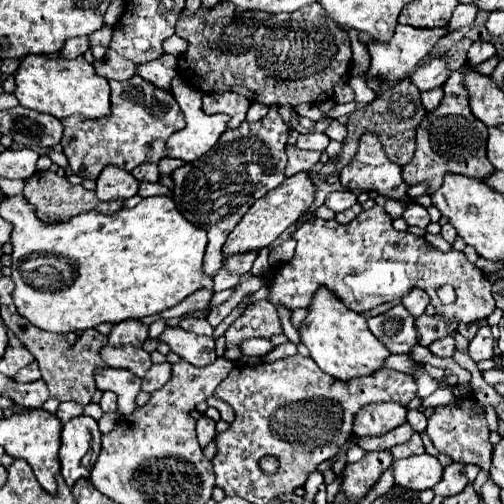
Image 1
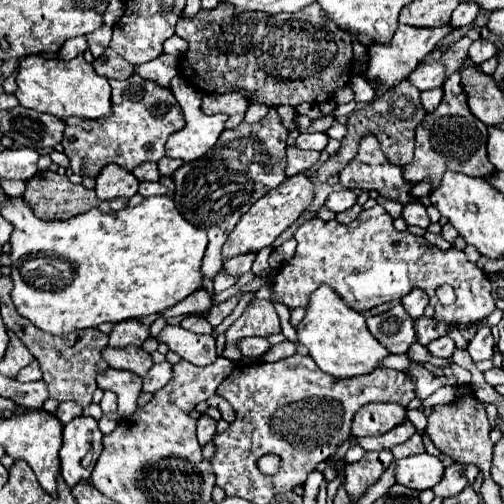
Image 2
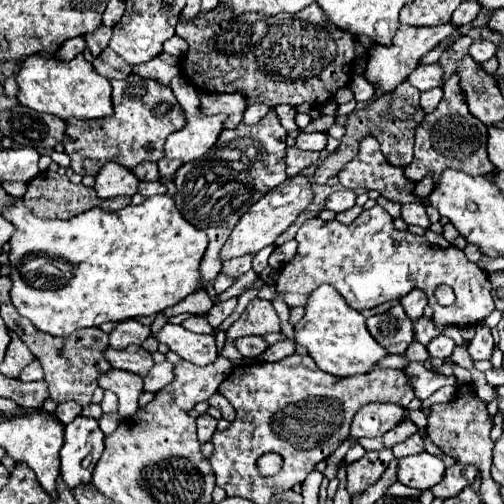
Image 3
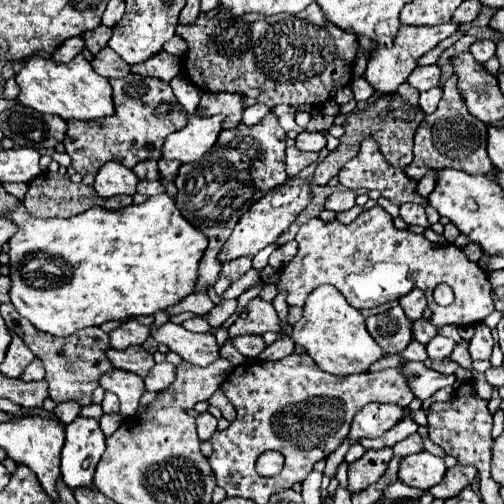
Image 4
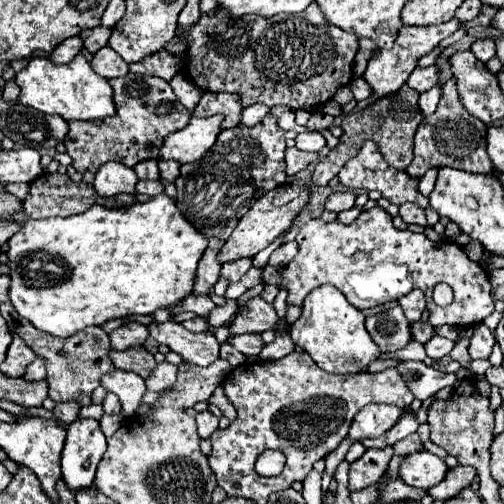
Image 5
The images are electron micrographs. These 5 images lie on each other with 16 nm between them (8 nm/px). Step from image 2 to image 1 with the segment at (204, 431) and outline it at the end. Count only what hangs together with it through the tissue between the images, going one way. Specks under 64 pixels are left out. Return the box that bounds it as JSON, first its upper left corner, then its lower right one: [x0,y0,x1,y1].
[196,416,216,446]

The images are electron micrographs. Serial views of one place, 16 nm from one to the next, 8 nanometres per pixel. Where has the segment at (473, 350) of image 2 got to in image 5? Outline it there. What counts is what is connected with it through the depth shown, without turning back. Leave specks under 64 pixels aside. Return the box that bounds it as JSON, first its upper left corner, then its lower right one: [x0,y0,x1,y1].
[470,324,494,358]

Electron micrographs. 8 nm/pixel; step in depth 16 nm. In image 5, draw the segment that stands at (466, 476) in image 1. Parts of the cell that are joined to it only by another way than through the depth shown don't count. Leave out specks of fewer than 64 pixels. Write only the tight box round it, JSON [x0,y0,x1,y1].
[428,464,476,502]

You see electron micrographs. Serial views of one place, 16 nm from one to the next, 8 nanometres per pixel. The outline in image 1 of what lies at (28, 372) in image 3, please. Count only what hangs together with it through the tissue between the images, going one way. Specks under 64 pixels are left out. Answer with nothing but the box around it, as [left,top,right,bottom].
[16,360,42,382]

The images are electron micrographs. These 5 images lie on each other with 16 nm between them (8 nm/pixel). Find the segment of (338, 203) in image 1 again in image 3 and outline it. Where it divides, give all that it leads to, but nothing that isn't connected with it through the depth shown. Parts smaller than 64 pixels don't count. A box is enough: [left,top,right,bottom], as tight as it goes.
[326,190,356,212]

